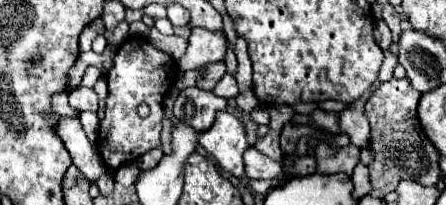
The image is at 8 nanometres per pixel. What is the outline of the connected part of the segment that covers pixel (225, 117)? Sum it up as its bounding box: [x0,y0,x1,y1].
[199,111,249,177]

